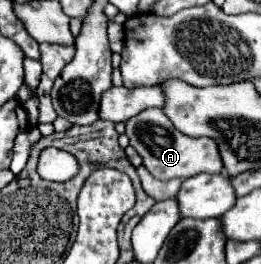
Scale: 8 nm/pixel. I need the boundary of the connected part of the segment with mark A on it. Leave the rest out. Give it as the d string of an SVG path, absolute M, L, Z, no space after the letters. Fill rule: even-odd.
M146 108L146 112L140 112L138 116L130 118L126 122L126 134L130 138L130 146L134 146L136 152L142 156L148 172L158 180L190 178L202 172L218 174L224 170L222 158L220 158L220 152L214 140L192 138L192 136L178 132L160 108Z

